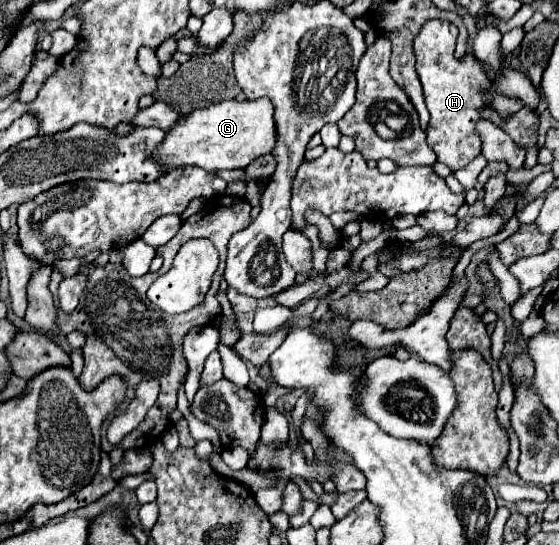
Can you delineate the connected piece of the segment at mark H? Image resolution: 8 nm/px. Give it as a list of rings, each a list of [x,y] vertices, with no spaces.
[[[430,20],[426,26],[422,26],[418,38],[414,40],[416,70],[424,86],[426,106],[430,110],[430,124],[426,130],[428,144],[438,162],[448,164],[452,170],[466,166],[482,152],[476,122],[482,120],[482,110],[488,106],[488,102],[484,102],[484,92],[488,92],[492,86],[490,78],[472,54],[466,54],[462,60],[454,58],[456,36],[458,28],[452,22]]]

